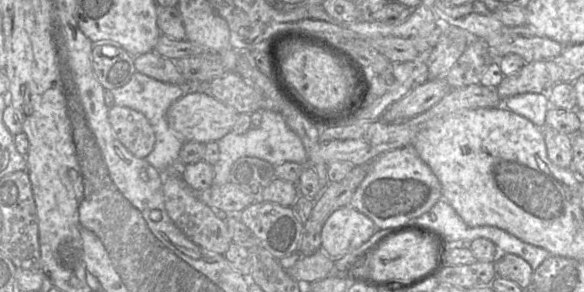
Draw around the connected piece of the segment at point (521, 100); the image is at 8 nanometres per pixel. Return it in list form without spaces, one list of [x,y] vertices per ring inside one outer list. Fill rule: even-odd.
[[[523,93],[503,100],[503,106],[521,115],[539,128],[546,128],[546,114],[550,107],[548,93]]]

